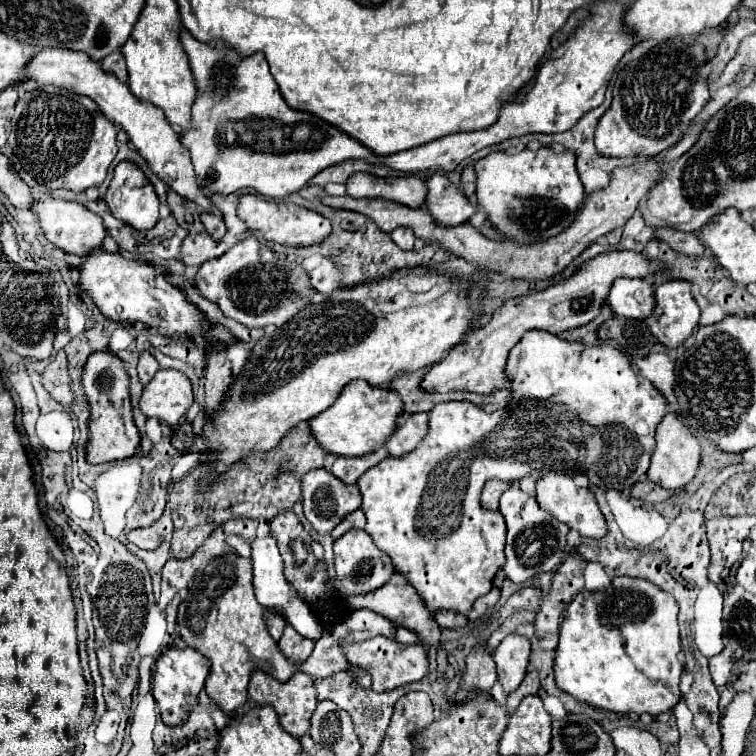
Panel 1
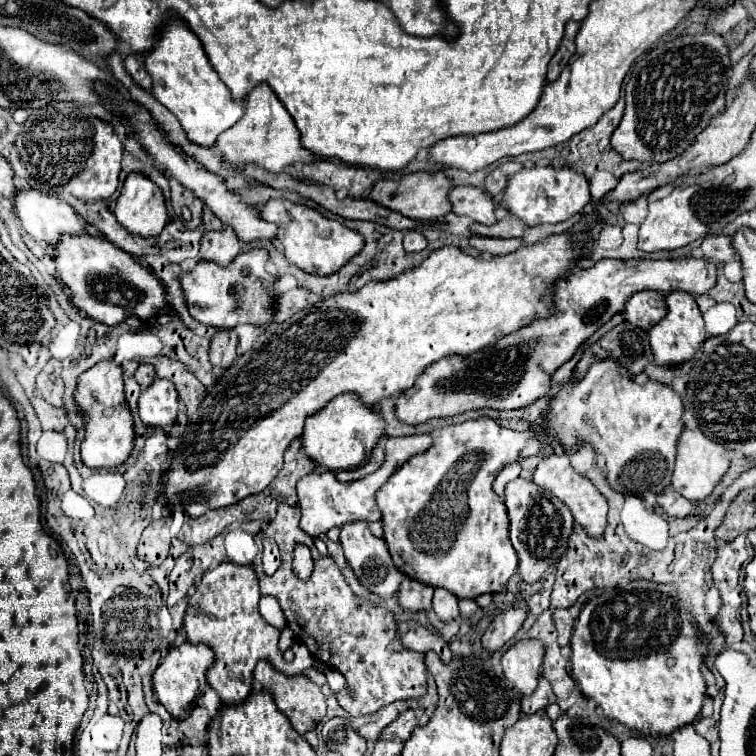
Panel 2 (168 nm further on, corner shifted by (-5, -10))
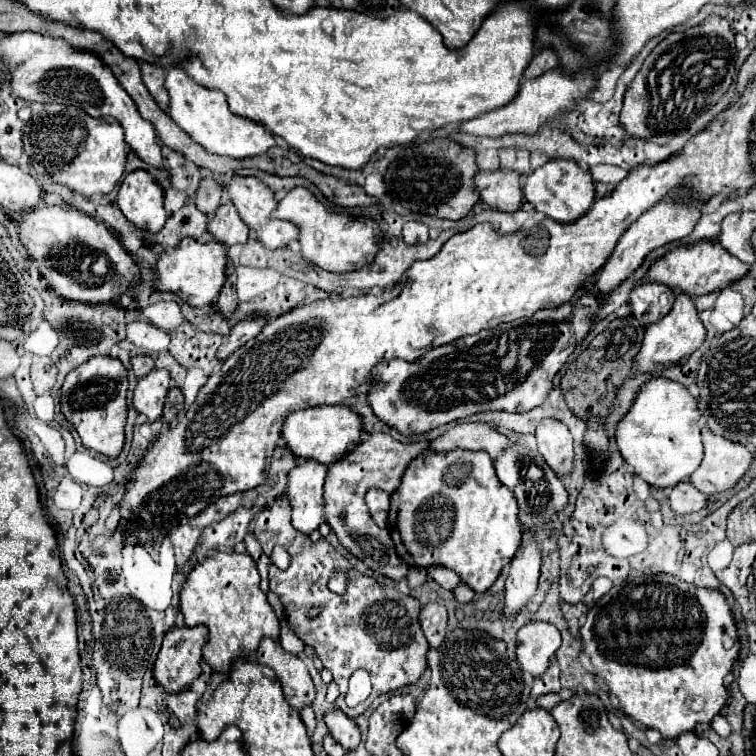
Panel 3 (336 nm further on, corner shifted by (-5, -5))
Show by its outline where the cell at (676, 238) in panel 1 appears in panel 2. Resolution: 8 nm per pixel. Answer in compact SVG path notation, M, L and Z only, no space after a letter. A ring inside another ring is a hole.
M724 234L706 236L702 242L702 254L714 262L720 262L720 264L740 260L738 252L732 246L732 236L724 236Z

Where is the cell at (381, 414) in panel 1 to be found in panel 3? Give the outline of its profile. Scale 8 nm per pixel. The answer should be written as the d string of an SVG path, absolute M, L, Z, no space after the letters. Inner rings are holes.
M324 405L294 411L292 415L288 415L282 427L286 445L296 457L314 459L324 465L336 463L338 459L342 459L342 455L350 453L362 441L362 431L362 417L346 405Z

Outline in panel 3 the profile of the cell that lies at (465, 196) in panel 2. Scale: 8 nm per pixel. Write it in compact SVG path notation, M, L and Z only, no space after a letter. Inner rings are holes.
M496 169L496 171L480 171L474 177L476 191L480 201L494 211L512 213L522 205L522 183L520 175L510 169Z

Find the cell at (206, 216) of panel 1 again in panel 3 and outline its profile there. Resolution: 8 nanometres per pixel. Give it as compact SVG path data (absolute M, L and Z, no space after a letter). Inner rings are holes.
M204 177L196 191L196 207L206 215L214 213L220 207L220 195L222 195L222 189L216 183L216 179Z

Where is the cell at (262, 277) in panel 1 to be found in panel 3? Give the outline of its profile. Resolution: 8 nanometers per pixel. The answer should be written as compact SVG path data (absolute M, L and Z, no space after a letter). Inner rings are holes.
M184 239L176 249L166 251L158 259L156 267L156 289L172 291L182 301L194 307L206 307L216 301L226 281L228 267L228 247L218 241L198 243L194 239Z

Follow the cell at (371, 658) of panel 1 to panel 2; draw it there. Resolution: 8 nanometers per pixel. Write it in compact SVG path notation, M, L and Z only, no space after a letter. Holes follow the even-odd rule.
M280 504L276 518L268 522L268 526L256 540L260 542L264 536L274 538L280 546L282 564L272 576L266 576L260 568L258 552L252 566L258 572L262 596L274 596L280 602L286 624L294 632L294 640L300 640L316 660L338 670L346 678L346 684L354 688L354 694L348 688L342 688L336 694L338 704L352 716L364 716L374 714L382 706L396 700L422 696L428 688L424 654L402 646L394 614L370 600L356 596L344 580L336 562L330 556L320 558L314 540L300 530L298 522L300 508ZM298 544L308 546L312 552L314 570L308 580L300 580L292 570L292 552Z

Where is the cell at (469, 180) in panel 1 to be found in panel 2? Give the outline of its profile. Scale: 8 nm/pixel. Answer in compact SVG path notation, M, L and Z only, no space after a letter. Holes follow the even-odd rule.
M494 168L494 170L492 170L488 176L486 176L486 180L484 180L484 190L486 190L488 194L496 196L496 194L504 192L506 182L508 182L508 176L506 176L502 170Z

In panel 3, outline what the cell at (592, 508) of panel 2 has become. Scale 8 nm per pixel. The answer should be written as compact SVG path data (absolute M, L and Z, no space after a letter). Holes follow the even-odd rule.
M544 419L536 429L538 453L558 477L572 475L574 445L568 427L554 419Z

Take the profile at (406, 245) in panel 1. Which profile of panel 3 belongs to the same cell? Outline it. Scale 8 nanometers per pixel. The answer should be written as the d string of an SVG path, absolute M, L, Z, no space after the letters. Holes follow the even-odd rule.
M410 221L404 225L402 229L402 235L404 235L404 241L408 245L416 245L416 243L426 243L430 237L428 237L428 227L420 221Z

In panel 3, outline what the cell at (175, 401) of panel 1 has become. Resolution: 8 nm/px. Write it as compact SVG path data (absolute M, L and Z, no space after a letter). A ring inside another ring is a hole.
M154 369L150 375L142 377L134 389L132 403L138 413L144 413L148 421L158 421L166 403L170 385L170 373L164 369Z

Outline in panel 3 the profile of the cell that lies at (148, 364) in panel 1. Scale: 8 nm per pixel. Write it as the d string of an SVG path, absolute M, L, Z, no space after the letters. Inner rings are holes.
M136 353L132 357L132 369L134 369L136 379L142 379L144 375L148 375L148 371L154 369L154 361L148 355L144 355L144 353Z

